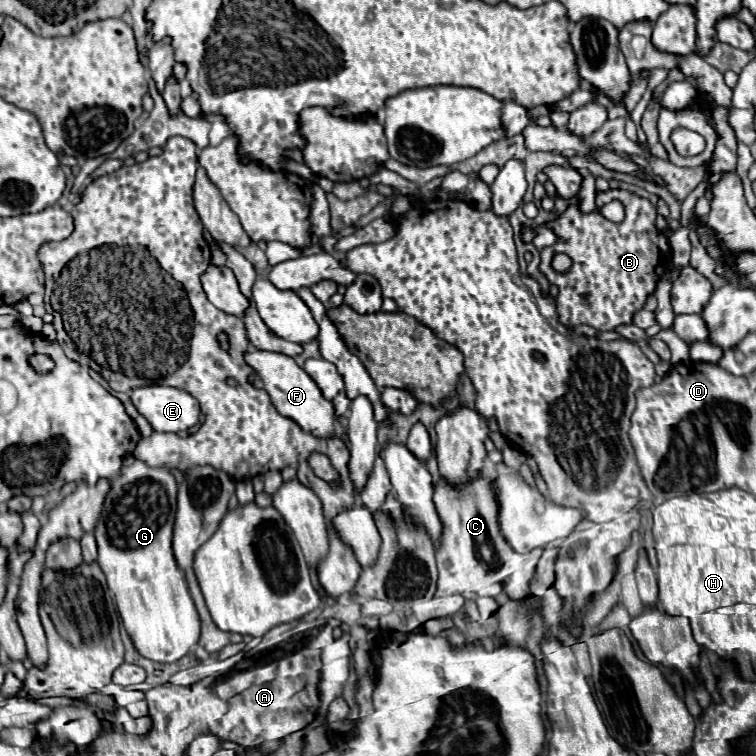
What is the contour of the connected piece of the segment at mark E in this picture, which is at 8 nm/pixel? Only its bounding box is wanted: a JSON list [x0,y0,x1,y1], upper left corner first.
[132,385,200,433]

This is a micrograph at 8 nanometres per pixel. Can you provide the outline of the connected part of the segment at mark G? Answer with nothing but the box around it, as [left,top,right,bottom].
[94,461,200,663]

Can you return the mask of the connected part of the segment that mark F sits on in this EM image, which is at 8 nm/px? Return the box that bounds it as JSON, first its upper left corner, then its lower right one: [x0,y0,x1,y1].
[246,351,336,439]

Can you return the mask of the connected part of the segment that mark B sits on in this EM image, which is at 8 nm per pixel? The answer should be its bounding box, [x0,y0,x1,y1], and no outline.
[540,189,670,331]

